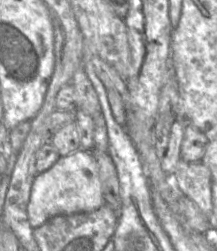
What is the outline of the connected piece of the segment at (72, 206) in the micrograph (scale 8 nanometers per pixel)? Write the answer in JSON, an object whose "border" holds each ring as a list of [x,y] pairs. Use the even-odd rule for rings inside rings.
{"border":[[[80,149],[67,156],[60,156],[50,169],[36,174],[27,206],[28,220],[36,228],[55,215],[91,212],[103,204],[97,163],[91,152]]]}

